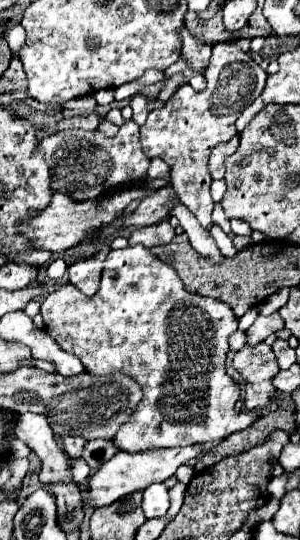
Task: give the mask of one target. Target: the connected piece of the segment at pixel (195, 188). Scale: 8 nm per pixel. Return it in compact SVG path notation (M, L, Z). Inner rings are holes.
M182 28L182 60L188 62L192 70L204 72L206 64L206 88L196 92L190 84L180 86L172 98L158 110L148 114L144 126L140 126L140 144L148 158L162 158L172 168L172 188L176 190L182 204L194 212L198 222L208 228L212 224L212 196L210 184L212 176L208 172L208 158L216 144L236 136L234 122L244 112L244 108L262 92L266 84L266 72L250 58L250 54L240 48L218 42L214 48L210 44L194 38L186 28Z

